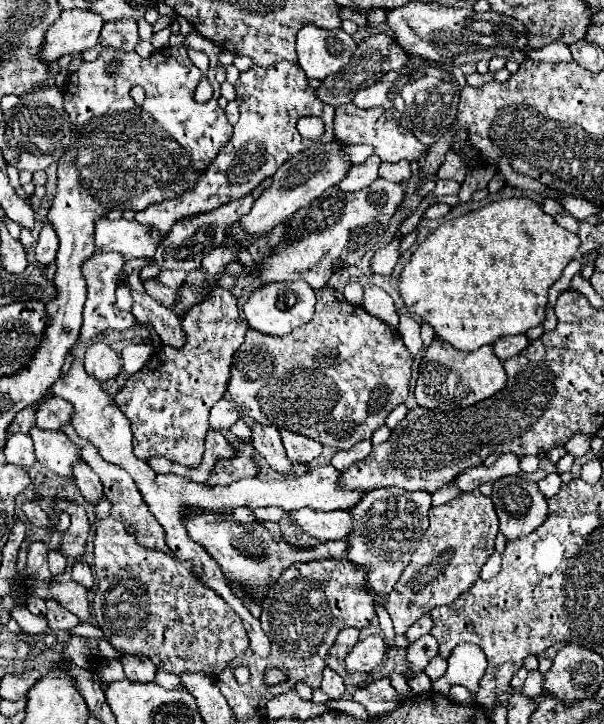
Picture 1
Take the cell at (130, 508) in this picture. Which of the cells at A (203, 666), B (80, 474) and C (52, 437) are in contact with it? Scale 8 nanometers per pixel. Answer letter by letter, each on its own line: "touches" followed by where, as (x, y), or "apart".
A: touches (135, 539)
B: touches (97, 474)
C: touches (73, 443)

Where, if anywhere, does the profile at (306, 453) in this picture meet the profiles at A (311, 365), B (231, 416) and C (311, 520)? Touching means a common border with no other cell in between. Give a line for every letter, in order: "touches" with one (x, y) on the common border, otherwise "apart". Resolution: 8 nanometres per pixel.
A: touches (302, 434)
B: apart
C: apart

